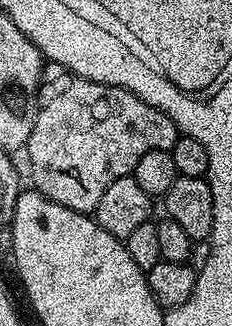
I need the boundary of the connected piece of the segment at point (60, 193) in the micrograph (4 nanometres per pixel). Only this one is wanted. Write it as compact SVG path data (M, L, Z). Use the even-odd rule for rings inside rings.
M52 62L45 64L42 82L40 106L34 117L34 128L26 142L24 155L30 158L30 171L34 174L33 186L36 190L68 209L83 213L97 212L100 197L104 197L108 185L131 174L136 161L140 161L144 153L152 149L169 152L176 145L180 134L178 126L167 115L160 113L160 109L144 105L144 101L128 93L128 89L93 83L72 73L67 67Z

